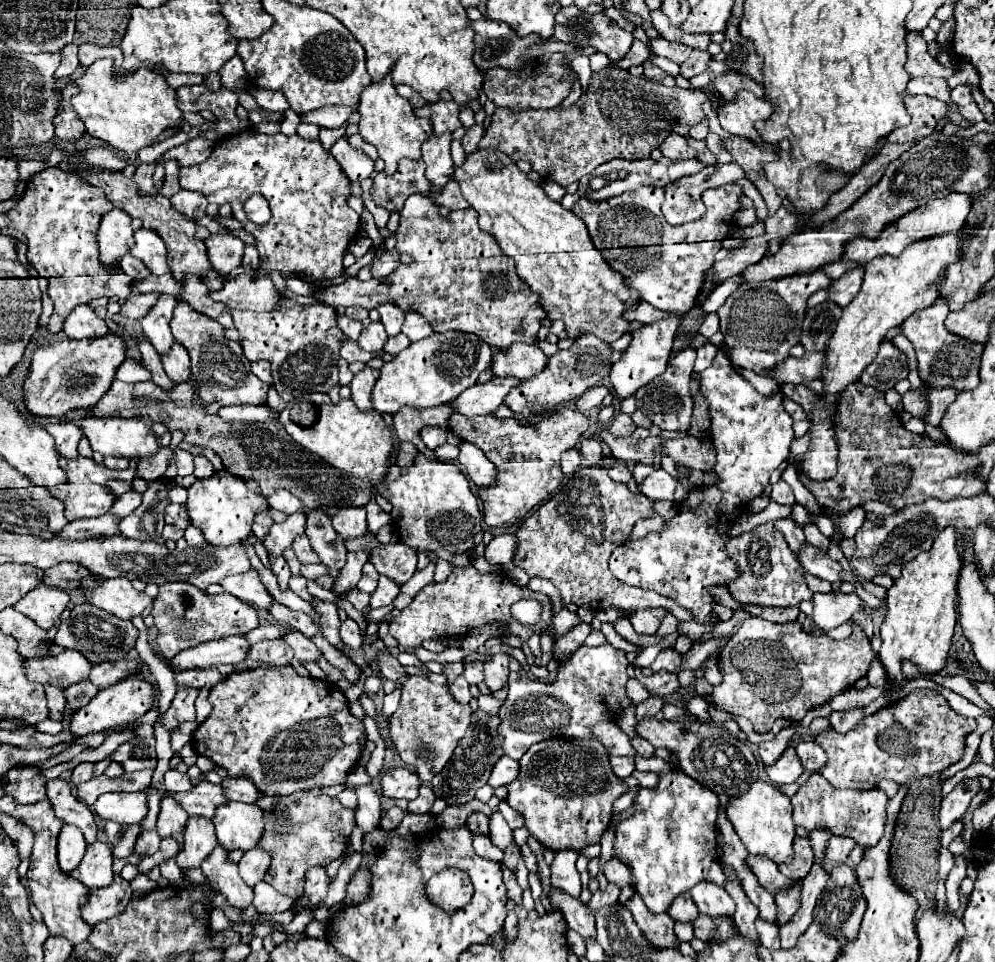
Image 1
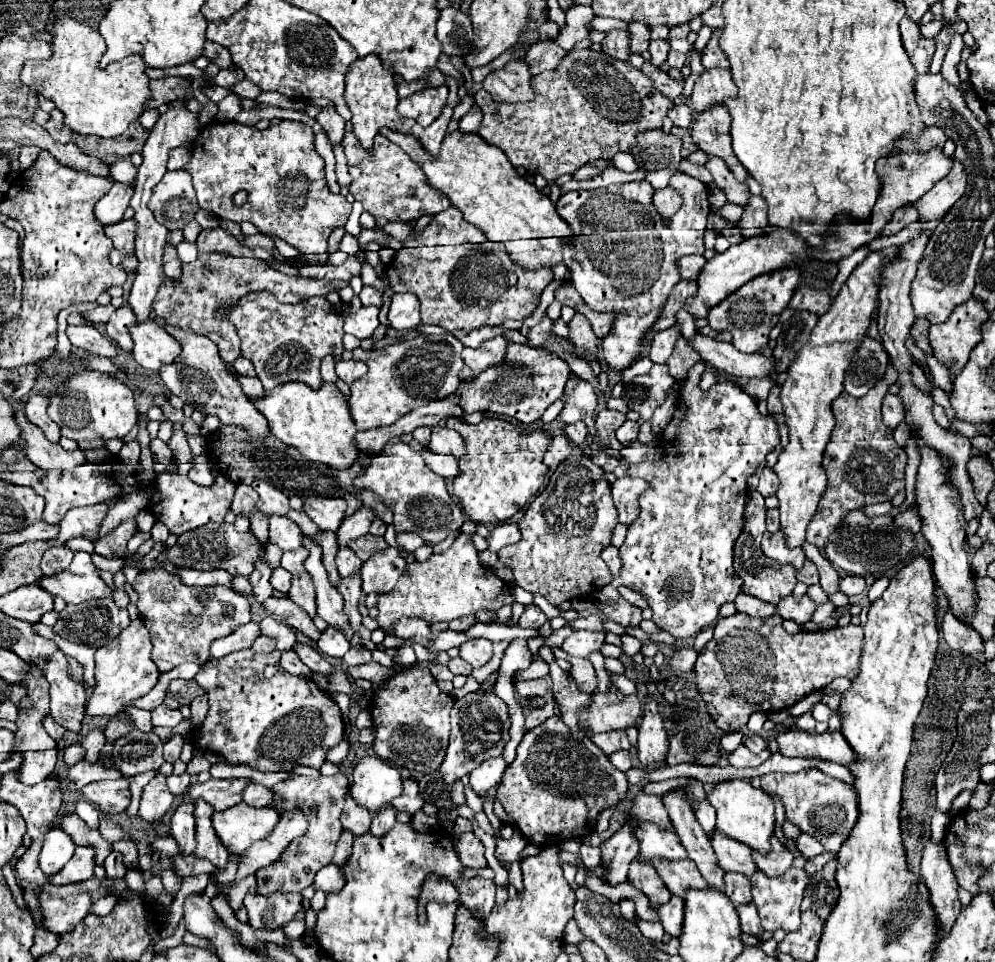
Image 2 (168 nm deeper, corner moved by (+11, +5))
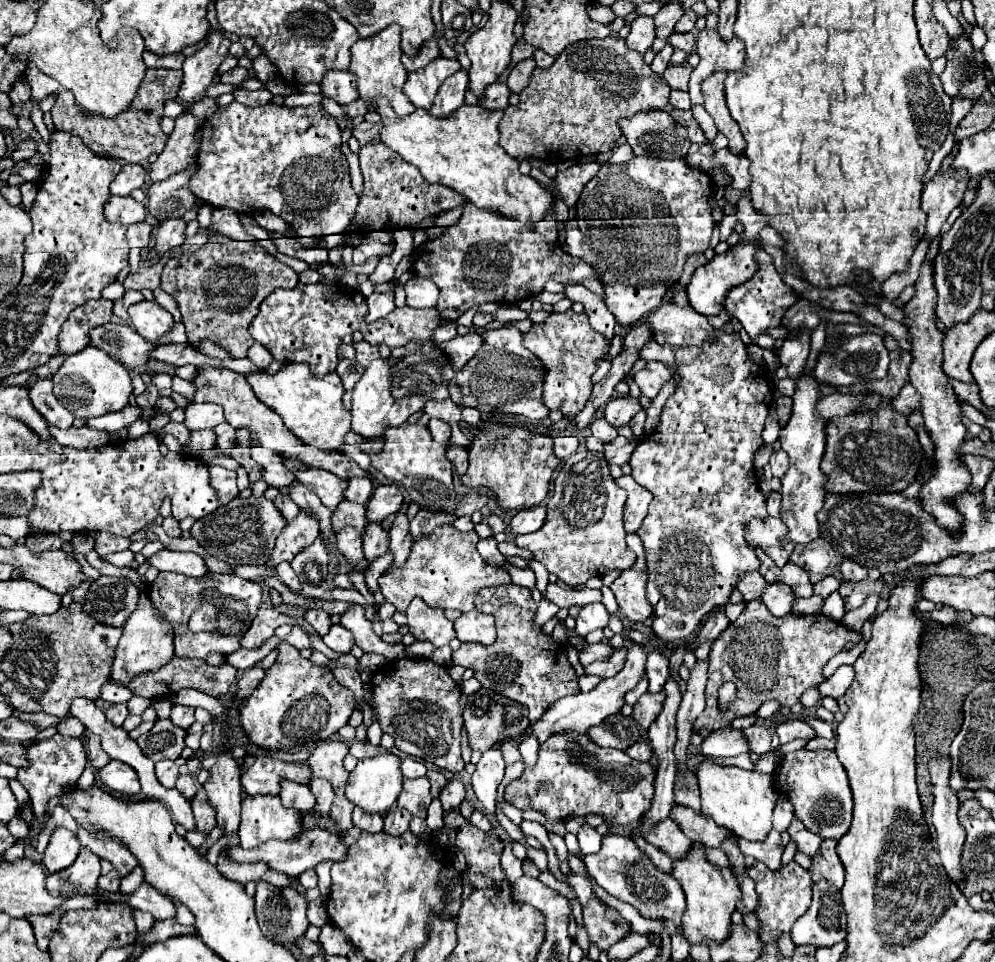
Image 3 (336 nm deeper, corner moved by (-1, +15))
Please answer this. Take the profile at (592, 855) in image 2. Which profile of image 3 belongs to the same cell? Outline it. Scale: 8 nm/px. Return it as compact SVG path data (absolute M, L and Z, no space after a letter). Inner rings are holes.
M584 824L576 836L582 848L582 854L594 854L602 848L602 836L590 824Z

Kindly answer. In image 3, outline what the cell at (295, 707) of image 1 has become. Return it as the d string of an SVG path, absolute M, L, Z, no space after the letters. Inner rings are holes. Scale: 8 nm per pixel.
M280 642L276 648L276 662L266 670L262 682L240 706L240 724L248 740L256 746L270 750L314 750L318 742L328 740L348 724L348 718L356 708L354 696L334 680L330 668L302 660L292 644Z

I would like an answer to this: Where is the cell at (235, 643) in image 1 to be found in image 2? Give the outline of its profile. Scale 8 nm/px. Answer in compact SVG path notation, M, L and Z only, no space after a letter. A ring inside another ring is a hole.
M248 622L246 626L240 626L238 630L234 630L234 634L214 642L210 652L212 652L214 658L224 658L232 652L250 648L258 636L260 636L260 624L258 622Z

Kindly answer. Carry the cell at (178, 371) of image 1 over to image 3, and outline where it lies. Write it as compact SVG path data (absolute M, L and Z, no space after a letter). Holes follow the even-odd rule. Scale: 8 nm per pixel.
M142 300L134 306L130 306L128 314L130 314L130 320L132 320L134 328L138 330L138 334L144 340L150 340L150 344L154 344L154 346L158 346L160 338L174 328L172 314L166 312L156 302Z

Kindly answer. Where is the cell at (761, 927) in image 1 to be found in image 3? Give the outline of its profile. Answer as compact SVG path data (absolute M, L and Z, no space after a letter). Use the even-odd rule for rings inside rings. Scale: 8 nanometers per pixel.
M748 876L742 878L740 890L742 890L742 900L738 902L738 912L740 914L752 914L754 908L758 906L758 894L754 890L754 882Z

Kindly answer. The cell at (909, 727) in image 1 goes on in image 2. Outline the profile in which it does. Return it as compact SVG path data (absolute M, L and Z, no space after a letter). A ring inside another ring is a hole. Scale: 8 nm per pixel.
M790 730L776 738L782 756L802 756L802 758L822 758L836 764L846 764L854 754L850 754L850 746L846 746L846 738L840 732L804 732Z

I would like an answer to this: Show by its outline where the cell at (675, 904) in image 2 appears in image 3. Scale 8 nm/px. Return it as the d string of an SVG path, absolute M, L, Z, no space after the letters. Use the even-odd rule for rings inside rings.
M608 834L604 836L602 850L586 856L586 866L590 876L602 886L608 894L632 904L644 918L656 920L666 918L676 926L682 924L682 916L686 912L686 896L682 896L682 886L668 874L662 874L646 854L638 850L638 846L630 840L630 836Z

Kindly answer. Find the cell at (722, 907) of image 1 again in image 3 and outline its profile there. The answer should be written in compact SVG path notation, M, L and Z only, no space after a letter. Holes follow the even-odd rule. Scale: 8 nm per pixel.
M670 818L656 824L652 832L646 834L646 840L662 852L666 852L674 862L682 860L682 856L686 856L686 852L690 852L692 848L692 840Z

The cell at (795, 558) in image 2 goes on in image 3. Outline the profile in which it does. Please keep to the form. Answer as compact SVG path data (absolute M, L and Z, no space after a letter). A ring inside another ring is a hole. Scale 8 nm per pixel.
M754 518L748 524L746 540L750 546L760 546L778 568L782 568L794 550L796 544L782 544L782 536L786 534L786 524L780 518Z

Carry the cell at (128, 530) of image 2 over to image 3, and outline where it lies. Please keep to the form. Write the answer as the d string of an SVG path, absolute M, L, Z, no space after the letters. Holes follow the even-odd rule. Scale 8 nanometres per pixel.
M98 532L96 534L96 552L100 556L106 556L106 554L112 554L112 552L122 552L122 550L128 550L132 544L130 538L120 538L120 536L114 536L114 534L108 534L108 532Z

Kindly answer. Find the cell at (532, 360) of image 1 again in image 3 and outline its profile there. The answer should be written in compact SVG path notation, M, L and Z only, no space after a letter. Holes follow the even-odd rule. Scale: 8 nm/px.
M480 334L456 336L450 342L438 344L438 348L444 350L444 354L452 360L454 370L460 370L460 368L464 368L464 364L468 364L468 360L472 360L474 352L478 352L478 348L482 348L482 336Z

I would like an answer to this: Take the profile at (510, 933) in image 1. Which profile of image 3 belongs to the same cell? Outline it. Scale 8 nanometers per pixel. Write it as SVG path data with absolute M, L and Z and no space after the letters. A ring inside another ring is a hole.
M506 844L504 852L502 852L502 870L506 872L506 878L510 880L510 884L514 884L518 878L522 878L522 862L512 854L510 844Z

